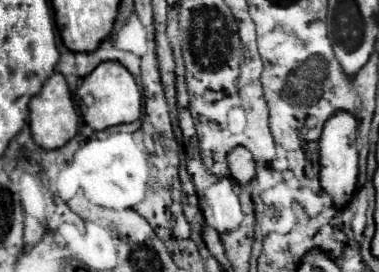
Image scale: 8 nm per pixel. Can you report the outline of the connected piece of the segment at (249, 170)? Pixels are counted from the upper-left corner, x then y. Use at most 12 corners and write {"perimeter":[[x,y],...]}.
{"perimeter":[[245,147],[227,155],[231,177],[247,185],[255,177],[255,159]]}

